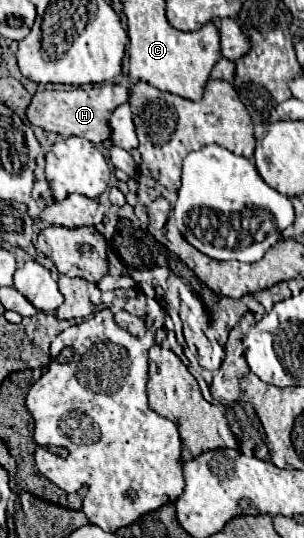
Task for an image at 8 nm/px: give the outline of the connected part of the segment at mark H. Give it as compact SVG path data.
M90 84L90 86L80 86L72 90L40 90L34 94L32 104L26 110L26 116L30 124L40 126L44 130L56 132L64 138L68 136L80 136L86 138L94 144L106 142L110 138L110 126L108 120L112 112L128 102L128 88L120 84Z

